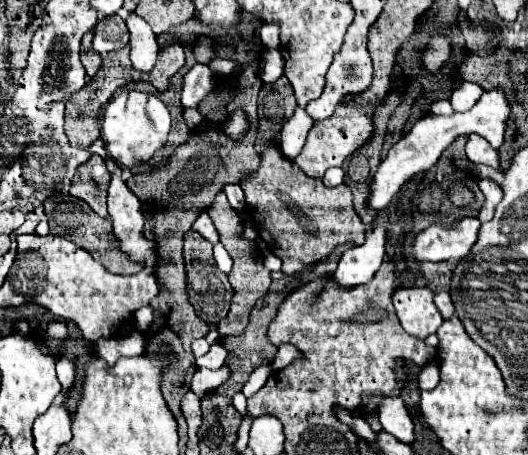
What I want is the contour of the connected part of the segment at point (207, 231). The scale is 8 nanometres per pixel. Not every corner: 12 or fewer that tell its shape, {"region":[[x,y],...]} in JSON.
{"region":[[208,211],[198,213],[192,229],[216,243],[218,231]]}

